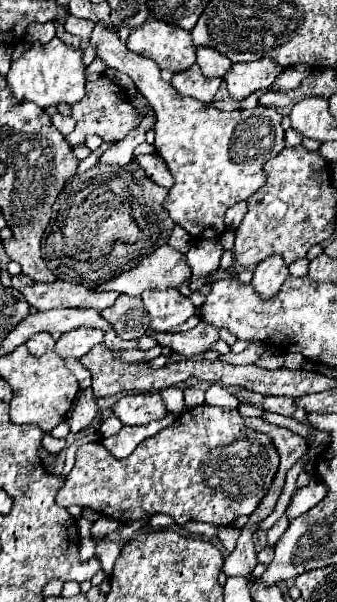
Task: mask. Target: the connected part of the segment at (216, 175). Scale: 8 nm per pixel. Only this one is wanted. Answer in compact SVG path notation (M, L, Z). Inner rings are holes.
M94 26L90 46L96 46L98 56L110 68L120 70L134 80L136 88L158 116L158 124L154 128L156 148L176 178L176 184L170 188L162 208L168 210L170 218L192 238L220 238L226 230L226 210L240 200L248 200L266 184L264 164L286 148L282 114L266 106L226 112L196 98L180 96L172 84L160 78L156 62L130 52L118 40L118 34L106 30L104 26Z

